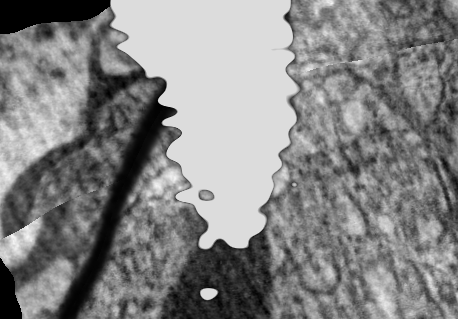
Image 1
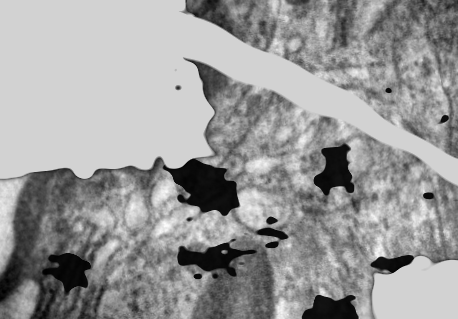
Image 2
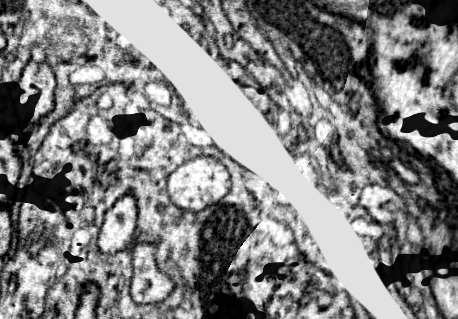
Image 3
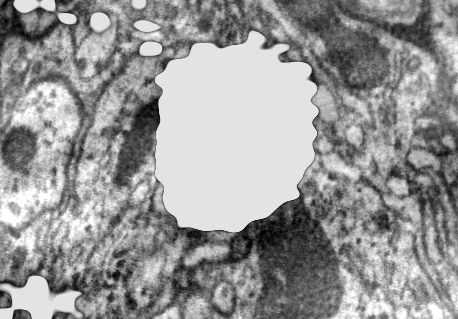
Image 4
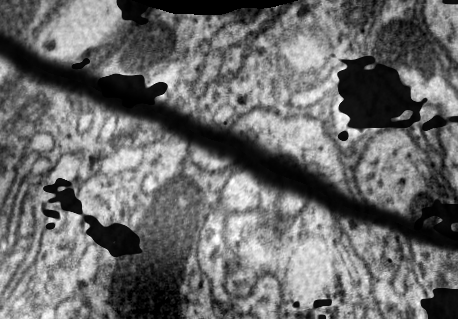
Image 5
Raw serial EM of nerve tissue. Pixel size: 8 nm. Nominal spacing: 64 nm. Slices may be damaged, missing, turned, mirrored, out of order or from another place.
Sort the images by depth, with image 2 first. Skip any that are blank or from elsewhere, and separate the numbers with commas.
2, 1, 3, 4, 5

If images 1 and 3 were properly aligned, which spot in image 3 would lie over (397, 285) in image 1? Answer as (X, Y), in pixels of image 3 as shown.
(72, 300)

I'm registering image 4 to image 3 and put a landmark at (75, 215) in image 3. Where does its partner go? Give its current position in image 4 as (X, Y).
(129, 175)

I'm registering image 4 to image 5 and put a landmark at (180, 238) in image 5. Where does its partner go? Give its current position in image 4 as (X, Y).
(275, 231)

